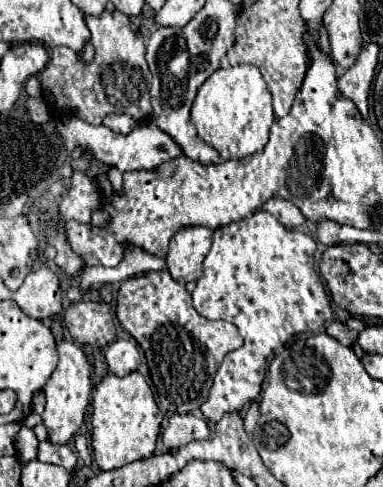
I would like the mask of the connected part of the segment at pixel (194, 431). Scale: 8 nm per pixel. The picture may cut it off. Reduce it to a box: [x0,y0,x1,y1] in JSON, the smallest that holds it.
[161,414,211,450]

